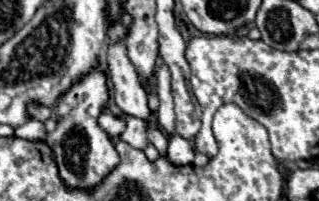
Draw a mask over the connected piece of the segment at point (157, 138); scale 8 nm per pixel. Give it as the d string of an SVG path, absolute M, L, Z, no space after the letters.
M147 126L147 136L149 136L149 142L165 156L165 152L167 152L167 144L169 144L169 140L167 140L167 136L157 128L157 126Z

